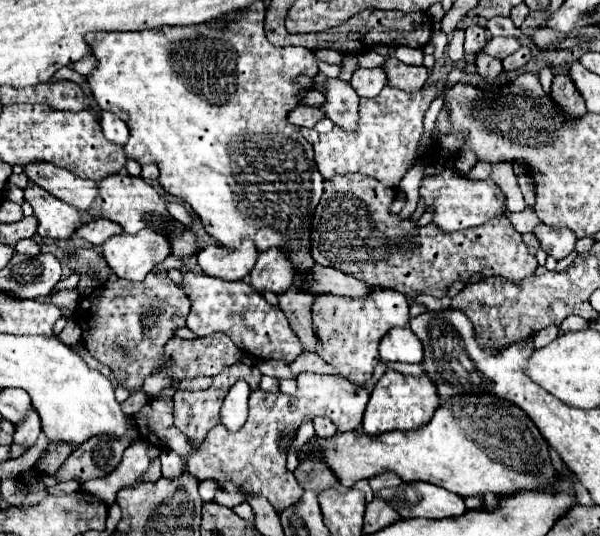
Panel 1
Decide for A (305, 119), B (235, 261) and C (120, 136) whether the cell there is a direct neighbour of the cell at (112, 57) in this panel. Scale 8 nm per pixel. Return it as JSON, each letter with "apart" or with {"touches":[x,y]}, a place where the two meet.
{"A":{"touches":[287,115]},"B":{"touches":[240,244]},"C":{"touches":[123,121]}}

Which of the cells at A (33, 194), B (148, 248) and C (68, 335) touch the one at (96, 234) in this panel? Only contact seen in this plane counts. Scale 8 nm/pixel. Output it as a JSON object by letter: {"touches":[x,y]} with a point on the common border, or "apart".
{"A":{"touches":[76,231]},"B":{"touches":[110,237]},"C":"apart"}

